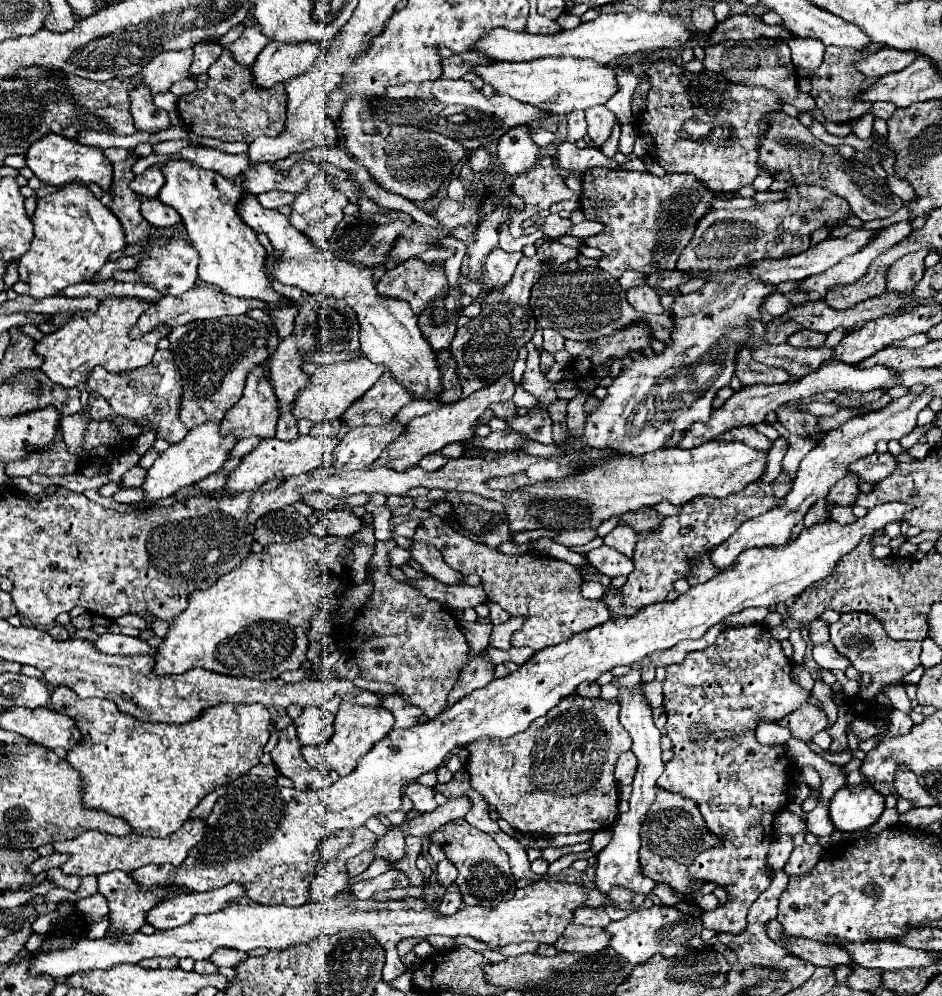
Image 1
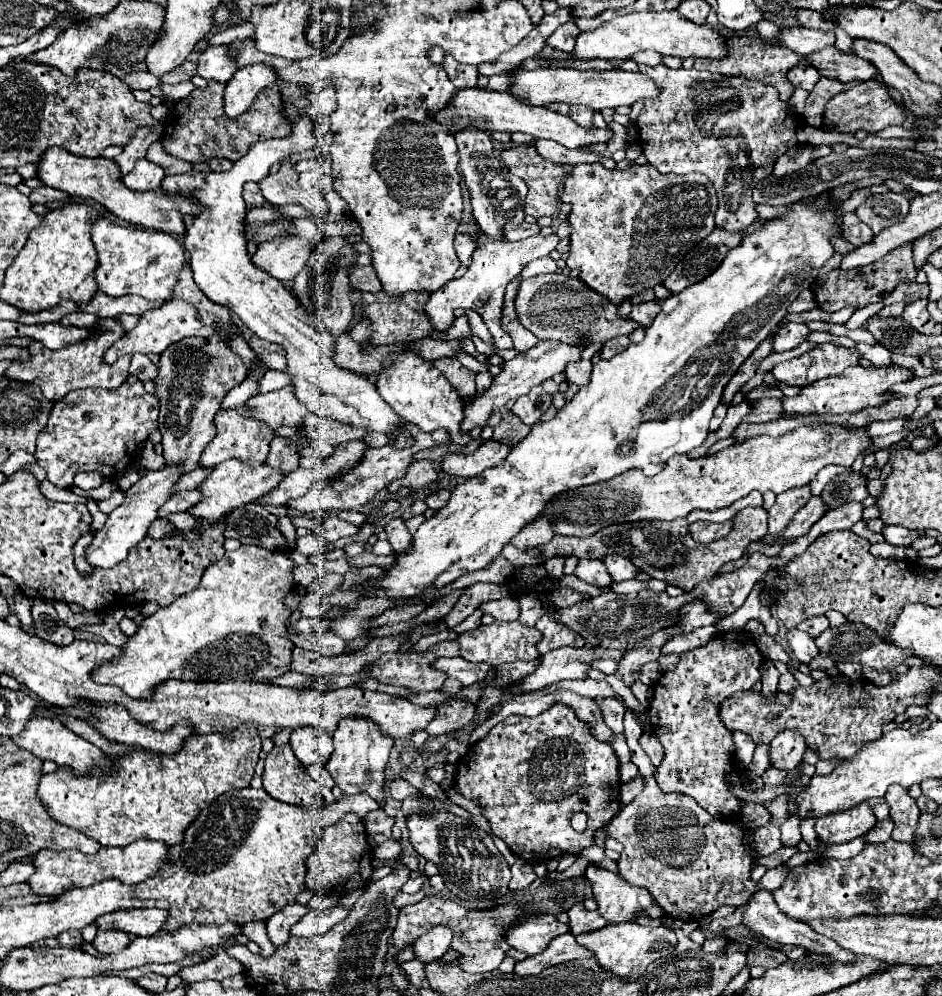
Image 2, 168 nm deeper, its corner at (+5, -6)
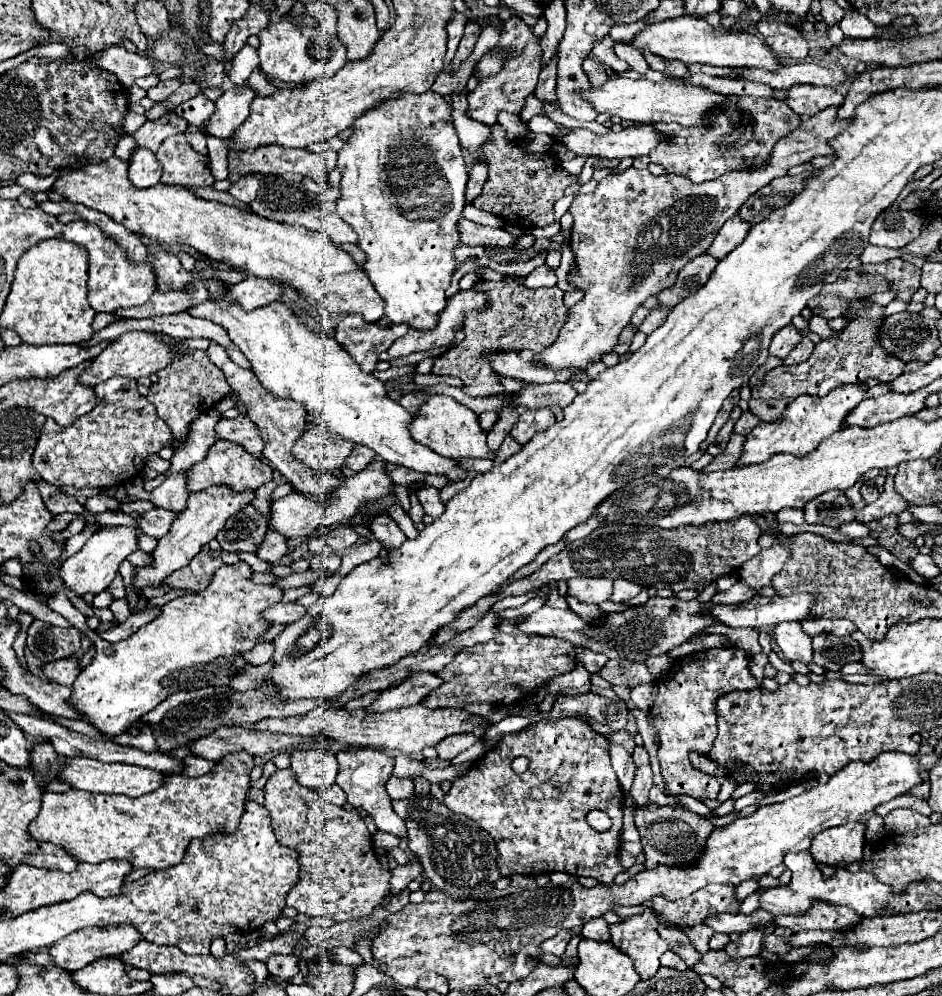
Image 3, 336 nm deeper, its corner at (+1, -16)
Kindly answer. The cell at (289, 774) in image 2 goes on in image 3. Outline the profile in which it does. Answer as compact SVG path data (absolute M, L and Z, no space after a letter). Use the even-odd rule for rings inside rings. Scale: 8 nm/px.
M290 768L276 770L264 786L264 806L270 812L278 842L300 852L302 880L288 892L286 904L308 916L328 916L336 922L364 918L390 892L390 872L378 862L362 816L326 802L320 792L298 784Z

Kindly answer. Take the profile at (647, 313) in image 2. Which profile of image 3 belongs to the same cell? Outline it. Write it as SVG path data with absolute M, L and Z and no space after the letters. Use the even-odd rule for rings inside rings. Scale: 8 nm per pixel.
M656 308L646 316L646 320L638 326L638 330L644 334L652 334L656 328L660 328L666 322L666 316L668 316L666 308Z

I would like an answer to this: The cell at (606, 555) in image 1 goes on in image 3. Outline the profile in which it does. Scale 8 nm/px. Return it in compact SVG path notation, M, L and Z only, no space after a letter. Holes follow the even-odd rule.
M572 578L568 592L586 604L600 604L612 596L612 580L606 578Z

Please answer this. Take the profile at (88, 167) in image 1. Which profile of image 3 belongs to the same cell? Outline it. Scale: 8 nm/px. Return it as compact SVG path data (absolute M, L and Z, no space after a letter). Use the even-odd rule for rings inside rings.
M116 156L106 160L106 164L62 170L52 190L70 202L108 214L130 232L144 234L164 244L188 244L214 260L224 260L230 268L240 268L260 278L278 278L288 282L306 296L322 316L360 312L366 322L374 322L384 316L384 302L374 284L370 284L366 272L348 252L334 246L324 234L198 198L182 186L158 184L156 188L138 190L128 180L128 162L122 162Z

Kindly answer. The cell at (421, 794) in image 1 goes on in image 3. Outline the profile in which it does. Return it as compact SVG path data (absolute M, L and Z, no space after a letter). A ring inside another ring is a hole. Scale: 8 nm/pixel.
M392 776L386 782L386 790L388 790L388 794L390 794L392 800L406 800L414 792L414 784L412 784L412 780L404 780L404 778Z

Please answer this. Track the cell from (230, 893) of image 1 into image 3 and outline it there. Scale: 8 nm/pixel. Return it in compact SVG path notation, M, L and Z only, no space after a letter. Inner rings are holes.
M118 924L118 926L106 926L106 928L82 928L66 938L62 938L58 944L54 944L48 950L48 954L54 958L54 962L60 968L64 968L68 972L76 972L100 956L120 956L122 952L128 952L130 948L134 948L140 940L144 940L144 936L132 924Z

